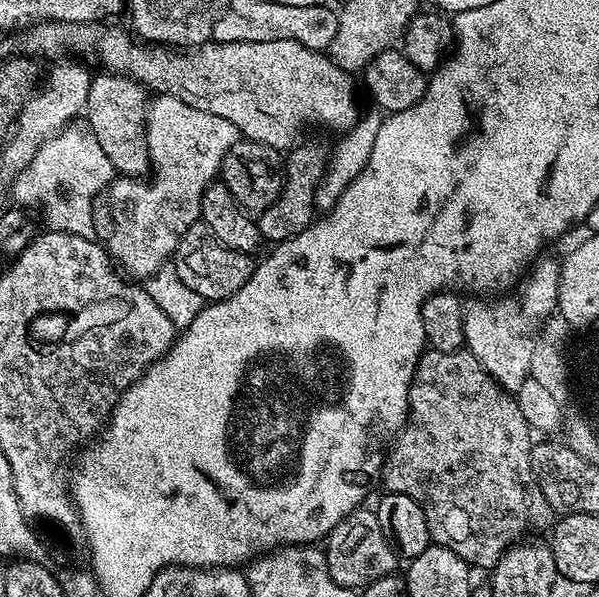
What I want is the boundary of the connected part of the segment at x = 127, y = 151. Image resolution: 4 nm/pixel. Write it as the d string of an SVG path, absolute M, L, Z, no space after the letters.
M105 71L95 72L91 76L84 117L89 121L92 135L96 135L104 155L108 155L112 162L115 174L142 179L151 172L150 152L146 142L147 108L147 90L138 82Z

